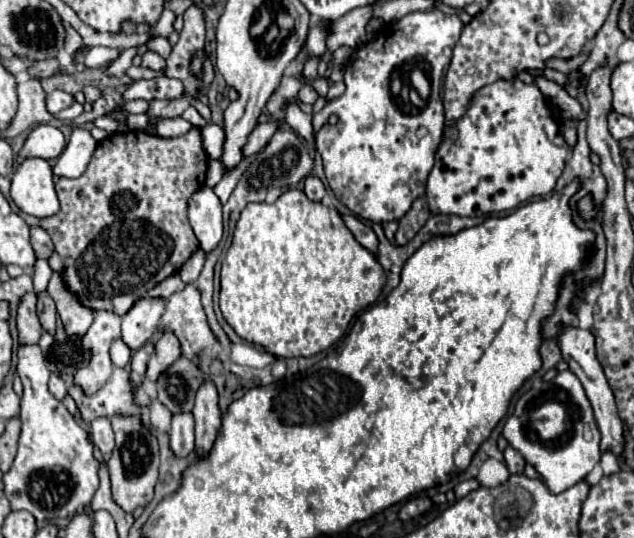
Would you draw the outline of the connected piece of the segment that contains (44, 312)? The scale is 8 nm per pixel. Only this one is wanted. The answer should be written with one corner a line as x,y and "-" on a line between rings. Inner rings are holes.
41,292
37,296
37,316
41,320
43,330
53,336
55,334
55,322
57,322
57,310
55,310
55,302
45,292

